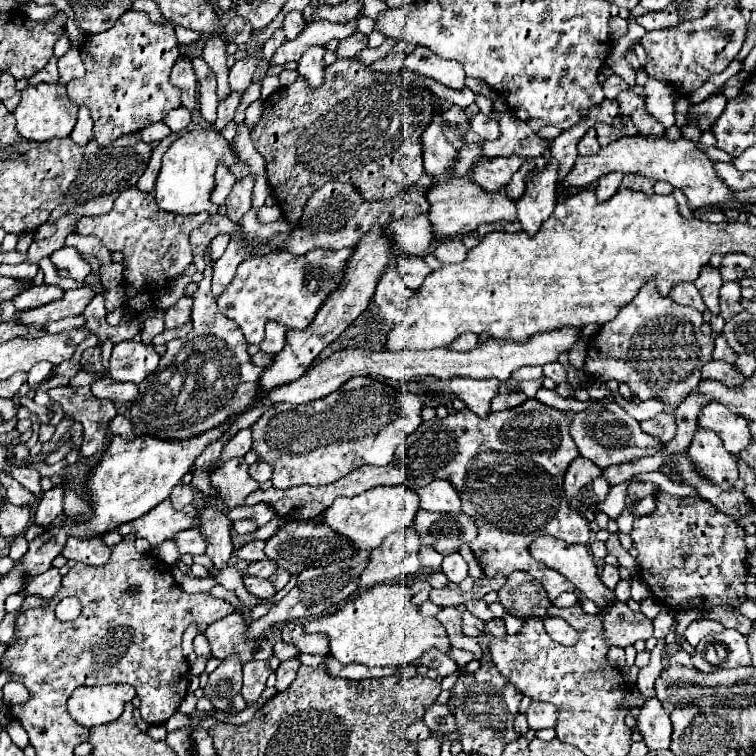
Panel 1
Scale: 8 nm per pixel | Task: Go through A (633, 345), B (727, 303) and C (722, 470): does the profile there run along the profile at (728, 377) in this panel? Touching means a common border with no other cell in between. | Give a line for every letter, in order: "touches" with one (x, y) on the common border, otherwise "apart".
A: touches (702, 367)
B: apart
C: apart

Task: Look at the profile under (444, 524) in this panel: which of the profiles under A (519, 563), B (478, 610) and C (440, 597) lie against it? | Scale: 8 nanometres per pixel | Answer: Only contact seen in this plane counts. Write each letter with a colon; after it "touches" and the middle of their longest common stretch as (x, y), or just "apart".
A: touches (474, 523)
B: apart
C: apart

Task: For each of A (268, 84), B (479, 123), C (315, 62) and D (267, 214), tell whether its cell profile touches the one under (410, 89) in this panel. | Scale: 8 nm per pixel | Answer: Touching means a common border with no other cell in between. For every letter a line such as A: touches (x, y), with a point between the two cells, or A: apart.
A: touches (270, 94)
B: apart
C: touches (309, 85)
D: touches (281, 210)

